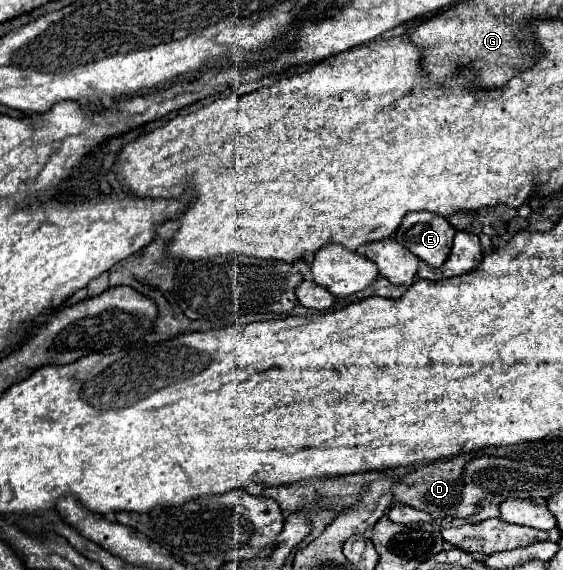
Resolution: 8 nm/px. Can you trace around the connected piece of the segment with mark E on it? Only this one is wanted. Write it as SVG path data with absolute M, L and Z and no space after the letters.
M409 212L393 238L419 260L439 268L453 248L455 232L449 220L433 212Z

